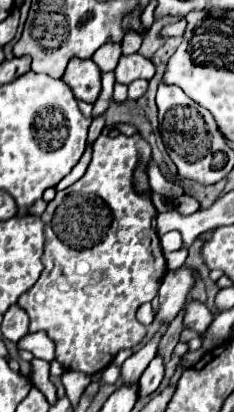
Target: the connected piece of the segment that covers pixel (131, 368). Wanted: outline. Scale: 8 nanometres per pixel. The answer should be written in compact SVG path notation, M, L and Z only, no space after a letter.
M165 325L159 329L159 333L145 345L141 347L137 353L133 353L121 367L121 379L119 379L119 385L135 385L141 377L141 373L145 371L145 367L151 363L151 359L155 357L157 353L157 343L159 343L159 337L163 335L165 331Z

